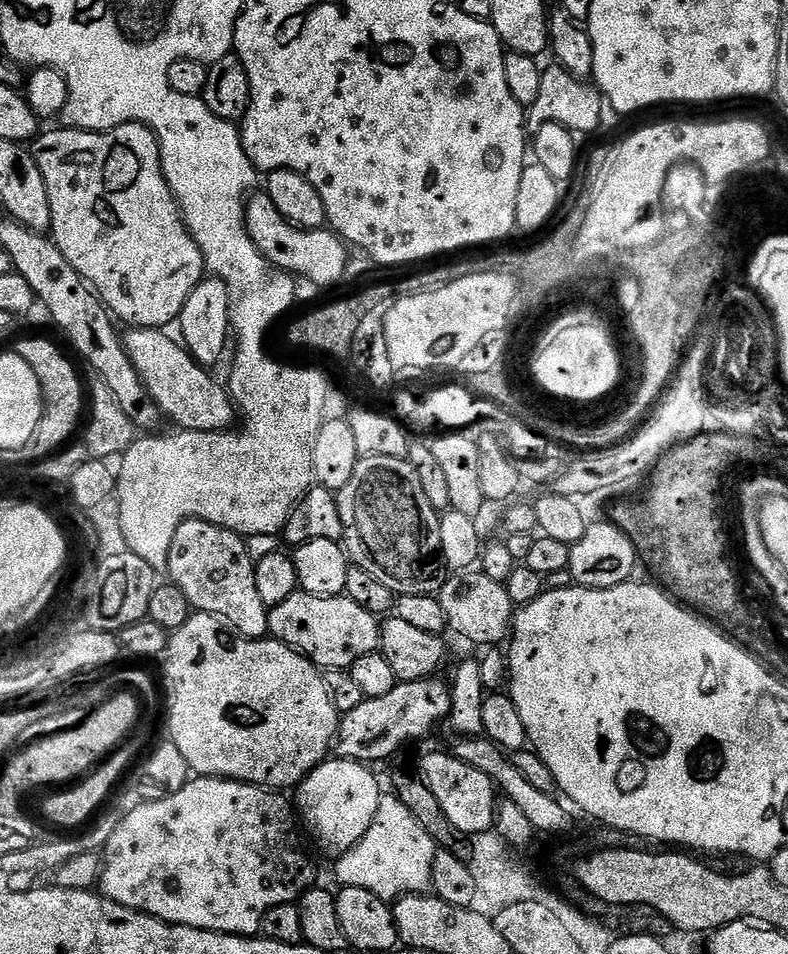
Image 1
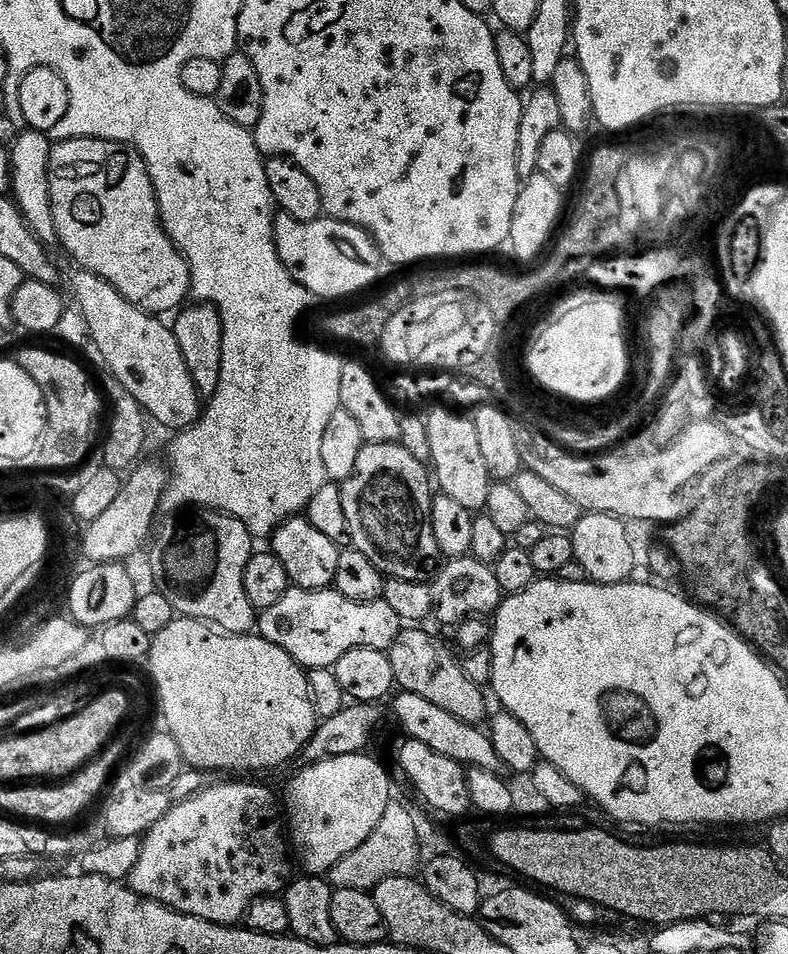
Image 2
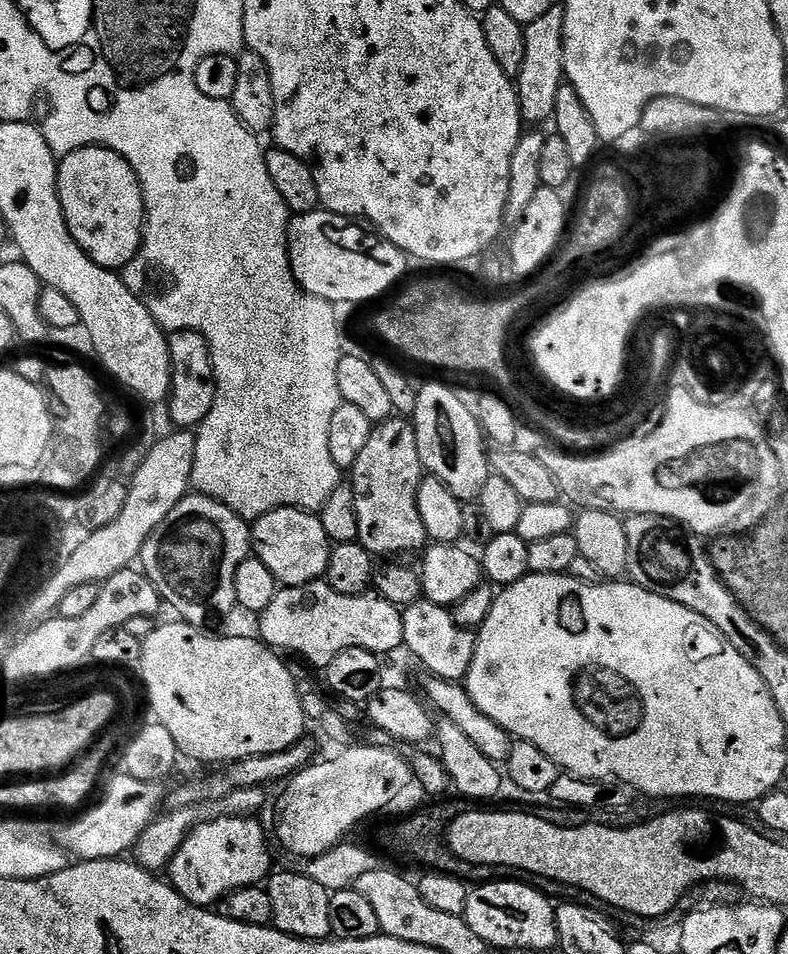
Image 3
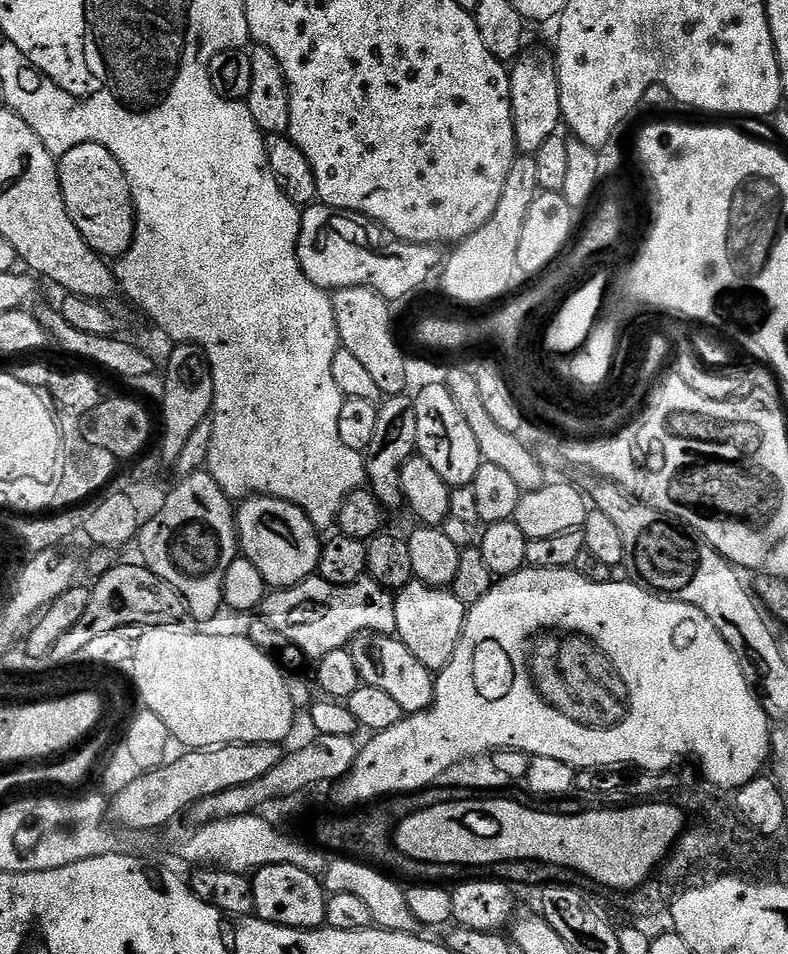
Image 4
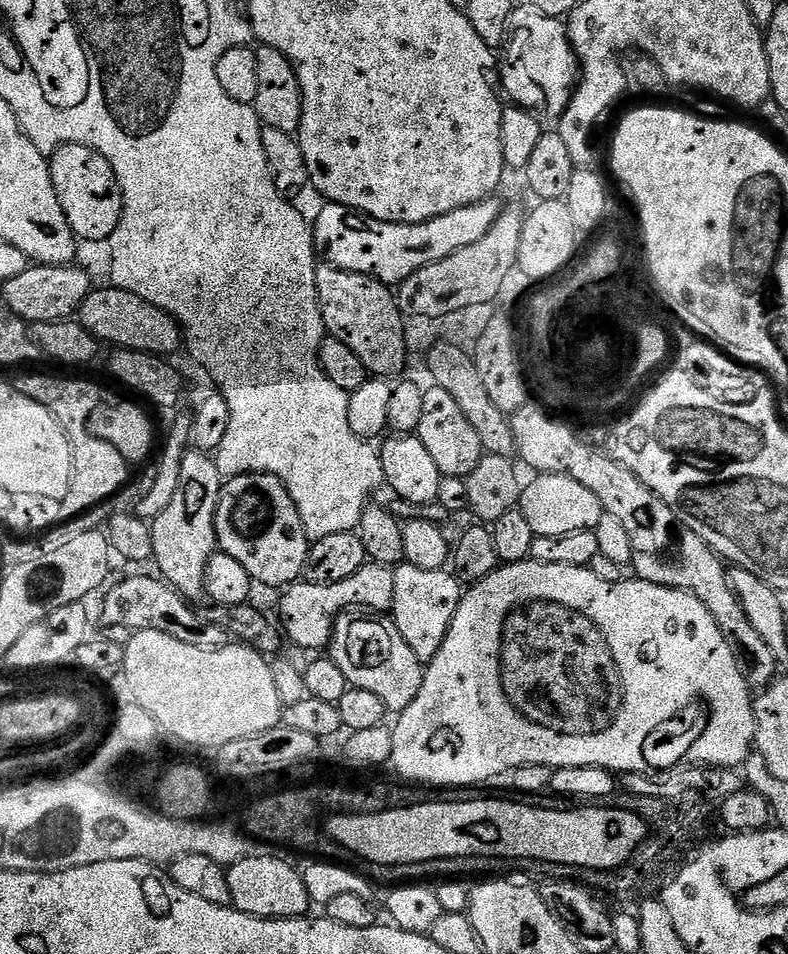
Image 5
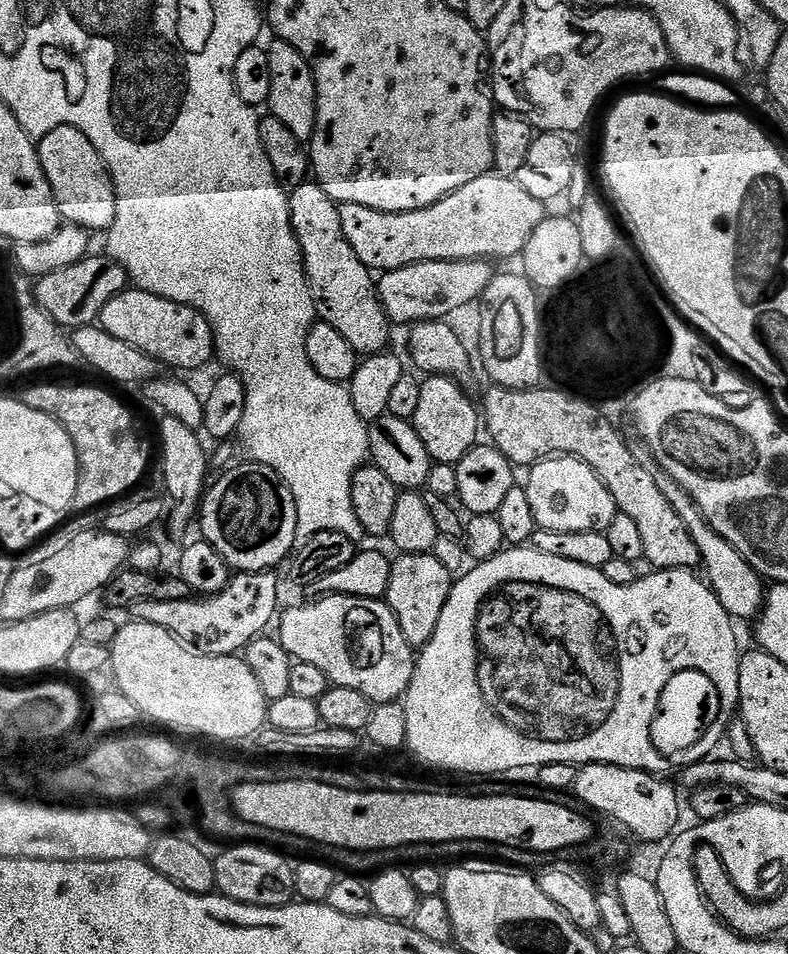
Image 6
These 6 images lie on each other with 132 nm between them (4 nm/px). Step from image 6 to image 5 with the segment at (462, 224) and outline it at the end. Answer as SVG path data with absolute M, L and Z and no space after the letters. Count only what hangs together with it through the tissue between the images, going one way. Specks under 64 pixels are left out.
M489 198L466 206L462 210L442 214L425 224L391 224L376 220L373 216L365 216L355 208L347 208L341 204L328 202L323 206L325 208L317 214L316 220L314 219L312 230L312 239L323 263L332 264L347 272L374 276L389 286L399 286L406 278L410 278L428 264L436 264L439 260L445 260L450 254L454 254L466 246L474 246L474 242L478 242L478 238L486 238L486 234L494 226L494 222L500 217L502 211L502 204L499 204L496 198Z

